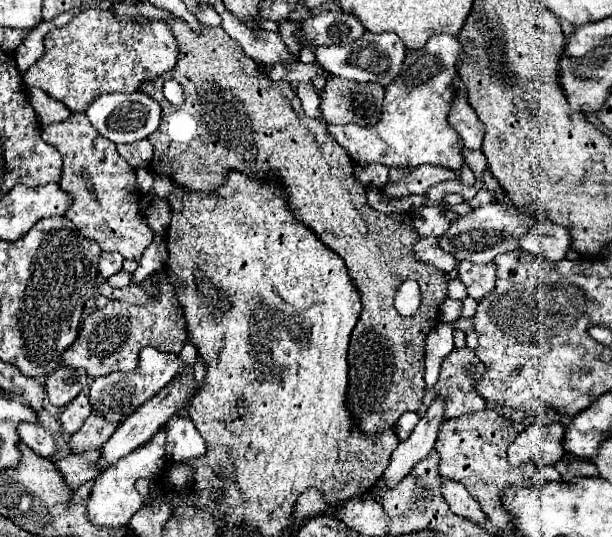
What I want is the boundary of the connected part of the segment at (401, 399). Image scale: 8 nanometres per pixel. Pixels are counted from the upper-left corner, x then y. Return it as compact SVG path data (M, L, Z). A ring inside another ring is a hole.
M172 16L164 22L174 34L180 52L176 66L170 72L164 72L154 80L146 80L140 86L140 92L152 96L162 106L162 122L158 130L148 138L154 146L150 170L158 176L168 176L172 182L180 186L204 192L210 192L222 184L224 170L242 170L258 180L276 176L288 188L288 202L290 208L294 208L296 218L300 218L310 230L314 230L316 236L330 250L336 250L336 254L346 262L346 268L362 296L362 316L358 318L358 324L352 330L348 350L348 364L350 364L348 404L350 412L354 414L356 426L366 434L392 428L404 412L418 410L422 406L424 342L426 334L438 324L438 308L448 298L450 276L416 258L414 244L420 240L420 234L412 226L414 212L384 214L368 206L366 188L354 178L356 162L332 138L324 122L312 120L304 114L300 98L292 90L290 82L270 80L262 70L262 66L256 64L250 56L246 56L238 46L238 42L232 40L222 28L204 26L202 32L196 34L182 18ZM166 80L176 80L184 88L184 102L180 106L174 106L164 98L162 86ZM408 278L420 284L422 302L412 318L402 318L394 310L394 294L396 288Z

